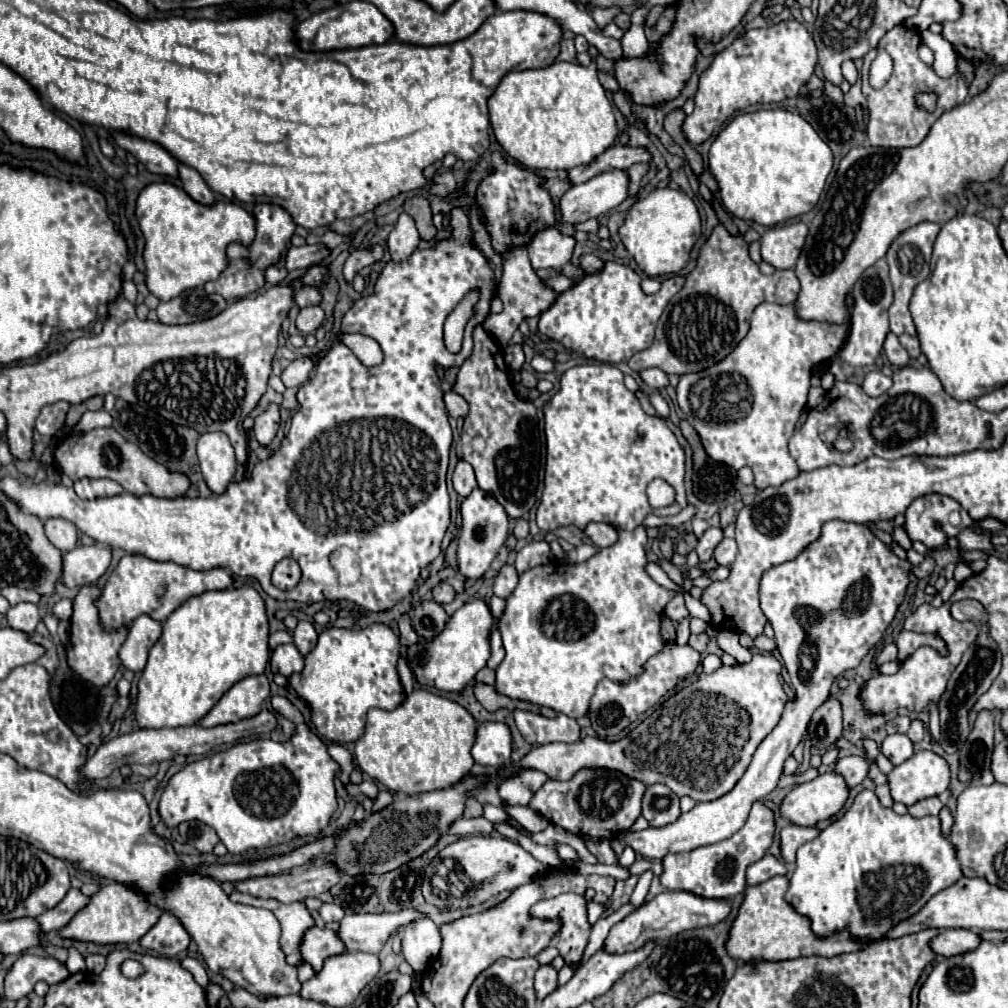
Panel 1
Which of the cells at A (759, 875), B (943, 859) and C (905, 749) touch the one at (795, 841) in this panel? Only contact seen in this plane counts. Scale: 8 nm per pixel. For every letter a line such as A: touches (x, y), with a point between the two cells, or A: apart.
A: touches (785, 863)
B: touches (803, 844)
C: apart

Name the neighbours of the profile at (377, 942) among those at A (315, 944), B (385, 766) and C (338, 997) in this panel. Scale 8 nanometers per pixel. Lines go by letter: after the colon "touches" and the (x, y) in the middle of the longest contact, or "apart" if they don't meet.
A: touches (342, 941)
B: apart
C: touches (363, 951)

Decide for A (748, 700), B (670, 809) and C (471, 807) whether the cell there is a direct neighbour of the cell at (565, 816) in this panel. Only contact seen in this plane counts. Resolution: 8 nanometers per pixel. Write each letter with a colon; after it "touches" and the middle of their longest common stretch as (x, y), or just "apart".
A: touches (600, 767)
B: touches (641, 800)
C: apart

